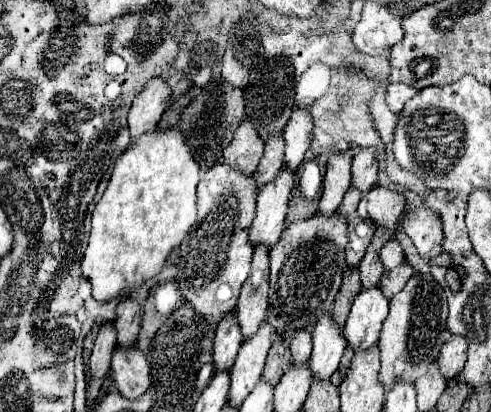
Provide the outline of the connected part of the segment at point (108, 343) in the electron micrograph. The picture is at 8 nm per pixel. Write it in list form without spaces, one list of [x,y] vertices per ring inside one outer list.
[[[109,322],[103,328],[99,328],[97,340],[95,340],[95,348],[93,348],[91,362],[89,362],[91,378],[103,380],[107,376],[113,350],[115,350],[115,328],[113,328],[113,322]]]

